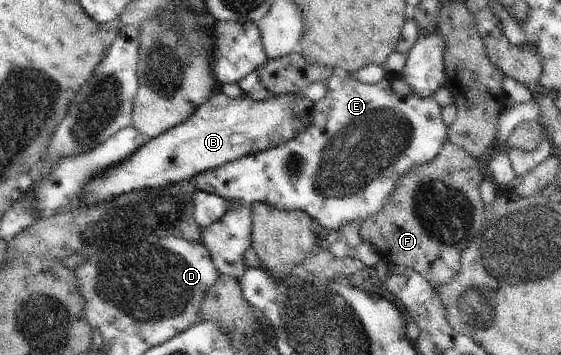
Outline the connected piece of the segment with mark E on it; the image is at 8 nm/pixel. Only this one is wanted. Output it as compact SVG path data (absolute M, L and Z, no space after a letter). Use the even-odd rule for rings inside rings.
M332 74L324 83L327 87L326 95L314 104L311 122L304 133L301 133L298 137L295 137L284 145L242 157L242 159L237 159L228 164L221 165L220 168L201 173L194 178L196 187L229 201L229 208L218 221L208 227L199 228L199 241L204 244L204 247L208 248L208 251L211 253L214 267L218 270L219 274L232 276L238 280L247 270L243 262L243 255L250 246L250 217L251 207L254 202L266 202L282 211L300 210L306 212L312 219L318 221L324 229L338 230L339 227L345 223L362 223L367 217L376 213L384 205L386 196L392 193L398 180L405 173L408 173L411 169L417 168L419 165L430 163L430 161L440 153L443 145L448 141L449 129L442 119L441 107L434 101L433 96L420 97L417 93L414 93L414 90L406 90L404 79L401 75L387 74L384 76L384 79L381 79L378 83L367 84L354 79L354 76L351 76L351 74L347 74L345 77Z

